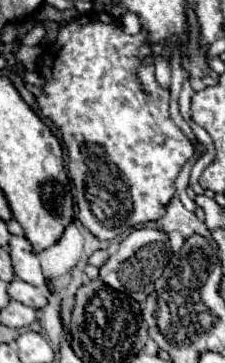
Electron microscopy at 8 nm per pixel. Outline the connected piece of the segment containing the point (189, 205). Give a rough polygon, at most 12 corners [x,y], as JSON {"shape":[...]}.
{"shape":[[194,154],[175,181],[176,194],[185,208],[195,211],[197,204],[189,198],[191,170],[200,157]]}

